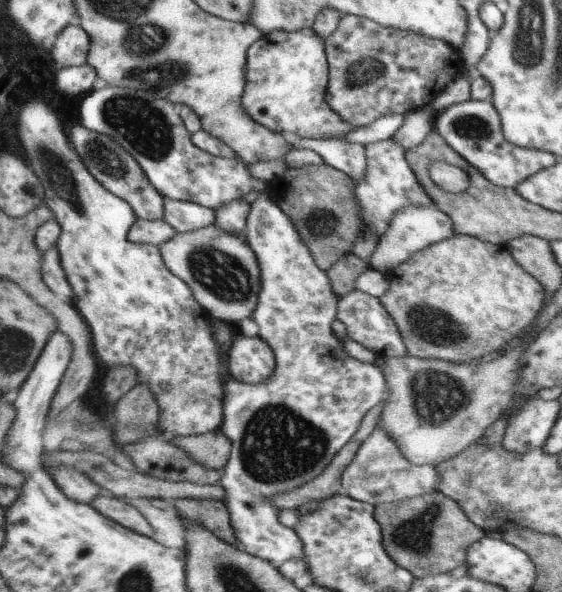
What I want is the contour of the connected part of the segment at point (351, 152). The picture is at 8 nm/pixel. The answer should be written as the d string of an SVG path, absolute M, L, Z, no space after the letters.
M288 133L285 137L292 150L313 150L330 167L344 171L355 184L364 182L364 176L366 176L364 145L340 139L301 138L293 133Z

